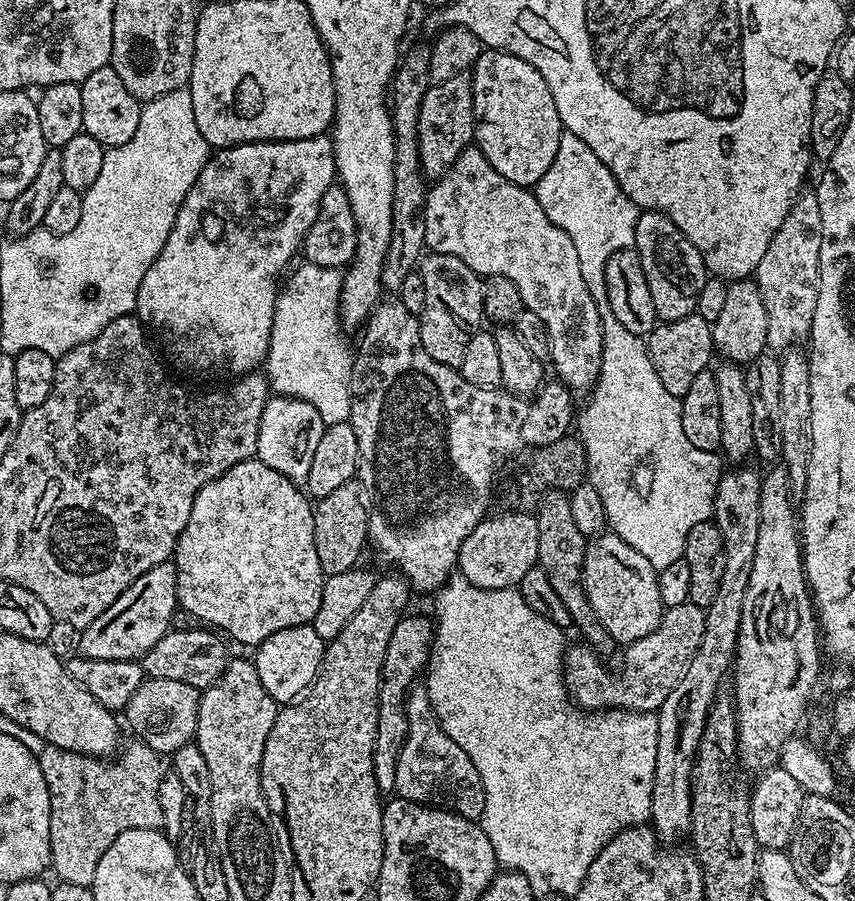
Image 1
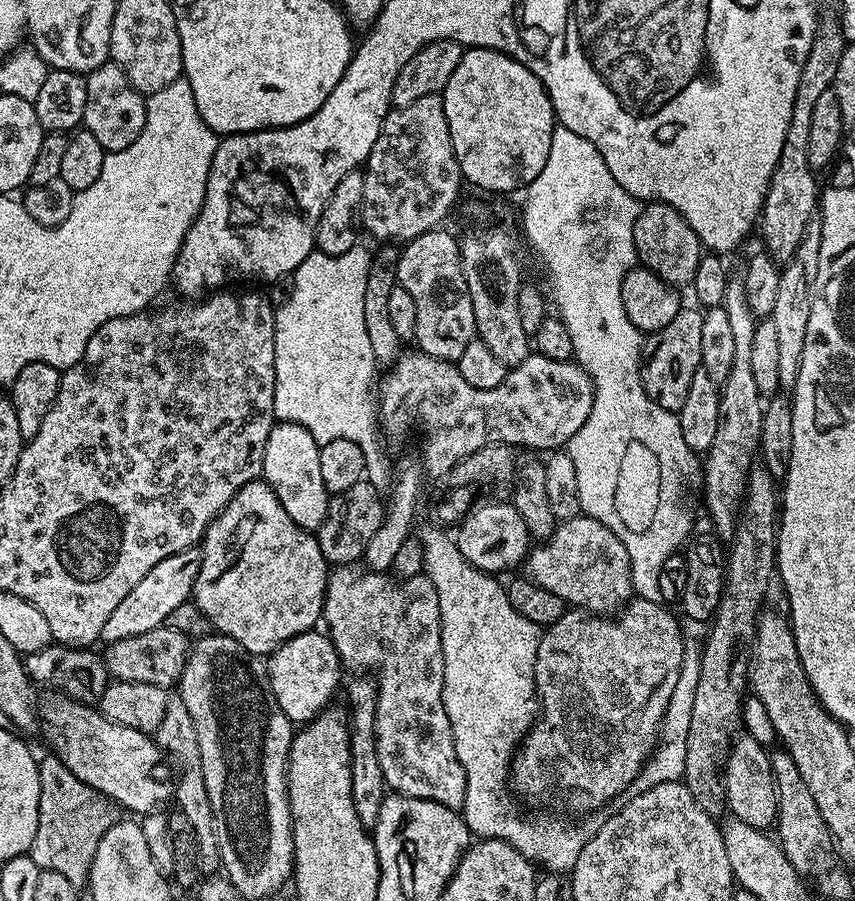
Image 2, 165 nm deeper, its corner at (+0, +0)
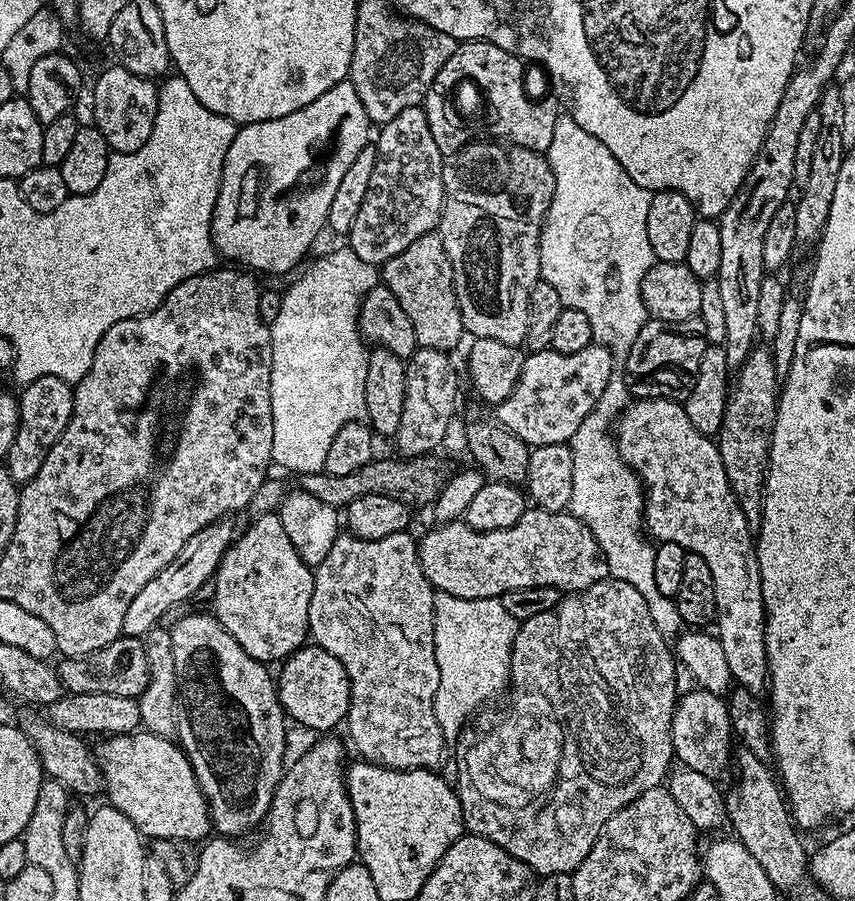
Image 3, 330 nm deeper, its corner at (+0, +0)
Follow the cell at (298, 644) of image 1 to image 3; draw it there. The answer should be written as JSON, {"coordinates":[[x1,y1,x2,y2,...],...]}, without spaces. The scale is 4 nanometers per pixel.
{"coordinates":[[305,646,283,661,281,668,284,669,280,676,278,672,278,695,280,705,291,719,293,716,302,727,324,734,347,717,350,698,348,675,334,654,319,646]]}

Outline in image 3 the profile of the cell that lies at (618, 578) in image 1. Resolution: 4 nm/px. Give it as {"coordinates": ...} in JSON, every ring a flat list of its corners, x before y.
{"coordinates":[[532,506,525,510,522,518,518,518,518,522,514,522,514,526,510,526,506,530,490,530,489,532,474,530,470,525,465,524,463,519,451,520,449,524,432,526,432,529,424,537,421,535,418,540,418,551,420,554,420,565,426,574,426,578,432,583,433,589,445,592,446,594,454,594,458,598,498,598,510,590,518,590,526,586,554,586,560,589,561,593,571,594,573,592,581,592,583,588,594,586,608,576,608,563,598,546,598,542,594,538,594,534,577,516,573,516,567,510,562,512,547,512,546,510]]}

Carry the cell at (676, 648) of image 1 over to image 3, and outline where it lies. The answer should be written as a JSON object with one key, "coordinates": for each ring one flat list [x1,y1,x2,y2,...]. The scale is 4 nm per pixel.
{"coordinates":[[605,578,594,586,583,588,581,592,565,595,554,610,546,610,546,614,534,614,534,618,523,621,516,629,514,646,512,647,511,686,532,688,532,700,524,700,524,704,511,702,503,713,504,720,514,720,508,730,516,730,516,734,502,734,496,723,488,728,489,732,464,756,464,779,466,786,488,786,488,788,468,788,469,790,488,790,488,800,460,800,460,808,464,812,464,827,471,835,481,836,498,846,505,848,514,858,518,858,537,877,563,872,573,873,576,867,590,854,594,842,609,817,618,814,630,802,634,802,646,790,661,787,674,764,672,751,672,714,676,711,678,693,676,690,677,661,669,641,658,634,658,626,654,626,654,618,650,618,650,610,646,606,646,598,630,586,630,582,622,582]]}

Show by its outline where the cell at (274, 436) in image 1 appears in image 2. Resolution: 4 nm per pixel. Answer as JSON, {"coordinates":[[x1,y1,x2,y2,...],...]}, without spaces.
{"coordinates":[[285,420,273,423,270,438,266,438,266,454,264,455,263,479,278,494,278,502,282,502,282,510,294,518,299,528,315,530,322,526,326,518,330,493,326,490,326,482,322,482,322,470,318,463,320,445,314,434,294,422]]}

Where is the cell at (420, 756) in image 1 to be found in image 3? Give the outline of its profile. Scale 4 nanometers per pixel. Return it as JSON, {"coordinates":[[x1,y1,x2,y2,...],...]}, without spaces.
{"coordinates":[[405,530,405,531,403,531,403,532,399,532,399,533,398,533,398,534,390,534,390,535,389,535,389,536,387,536,387,537,386,537,386,538,378,538,378,539,377,539,377,540,363,540,363,539,362,539,362,538,358,538,358,537,357,537,357,536,354,536,354,535,351,535,351,534,342,534,342,535,341,535,341,536,340,536,340,537,338,537,338,539,337,539,337,540,336,540,336,541,335,541,335,542,334,542,334,546,330,546,330,554,326,554,326,558,322,558,322,562,321,562,321,563,320,563,320,565,319,565,319,566,318,566,318,567,316,567,316,568,315,568,315,570,314,570,314,594,313,594,313,595,312,595,312,597,311,597,311,598,310,598,310,618,309,618,309,619,308,619,308,630,309,630,309,633,310,633,310,636,311,636,311,639,312,639,312,640,313,640,313,641,315,641,315,643,316,643,316,644,317,644,317,645,319,645,319,647,322,647,322,648,324,648,324,649,326,649,326,650,327,650,327,651,328,651,328,652,329,652,329,653,330,653,330,654,334,654,334,658,338,658,338,662,342,662,342,666,343,666,343,667,344,667,344,669,345,669,345,670,346,670,346,674,347,674,347,675,348,675,348,685,349,685,349,686,350,686,350,698,349,698,349,699,348,699,348,715,347,715,347,717,346,717,346,725,347,725,347,724,348,724,348,736,349,736,349,737,348,737,348,736,347,736,347,739,348,739,348,740,349,740,349,741,350,741,350,744,351,744,351,740,350,740,350,739,352,739,352,744,353,744,353,746,354,746,354,747,356,747,356,748,357,748,357,750,358,750,358,751,360,751,360,752,361,752,361,754,362,754,362,755,364,755,364,756,361,756,361,757,363,757,363,759,364,759,364,760,365,760,365,761,367,761,367,763,370,763,370,764,380,764,380,765,381,765,381,766,382,766,382,767,383,767,383,768,396,768,396,769,398,769,398,770,410,770,410,769,411,769,411,768,427,768,427,769,429,769,429,770,436,770,436,769,439,769,439,768,440,768,440,767,441,767,441,766,440,766,440,765,439,765,439,764,440,764,440,759,442,759,442,758,443,758,443,756,444,756,444,743,446,743,446,737,445,737,445,734,444,734,444,730,443,730,443,729,442,729,442,728,440,728,440,727,439,727,439,726,438,726,438,718,437,718,437,717,436,717,436,715,435,715,435,714,434,714,434,698,435,698,435,697,436,697,436,695,437,695,437,694,438,694,438,658,437,658,437,657,436,657,436,655,435,655,435,654,434,654,434,618,435,618,435,617,436,617,436,592,435,592,435,591,434,591,434,589,433,589,433,586,432,586,432,583,431,583,431,582,430,582,430,581,429,581,429,580,428,580,428,579,427,579,427,578,426,578,426,574,425,574,425,573,424,573,424,571,423,571,423,570,422,570,422,566,421,566,421,565,420,565,420,554,419,554,419,551,418,551,418,540,417,540,417,537,416,537,416,536,415,536,415,535,414,535,414,536,413,536,413,537,412,537,412,536,411,536,411,534,410,534,410,533,411,533,411,531,408,531,408,530]]}

